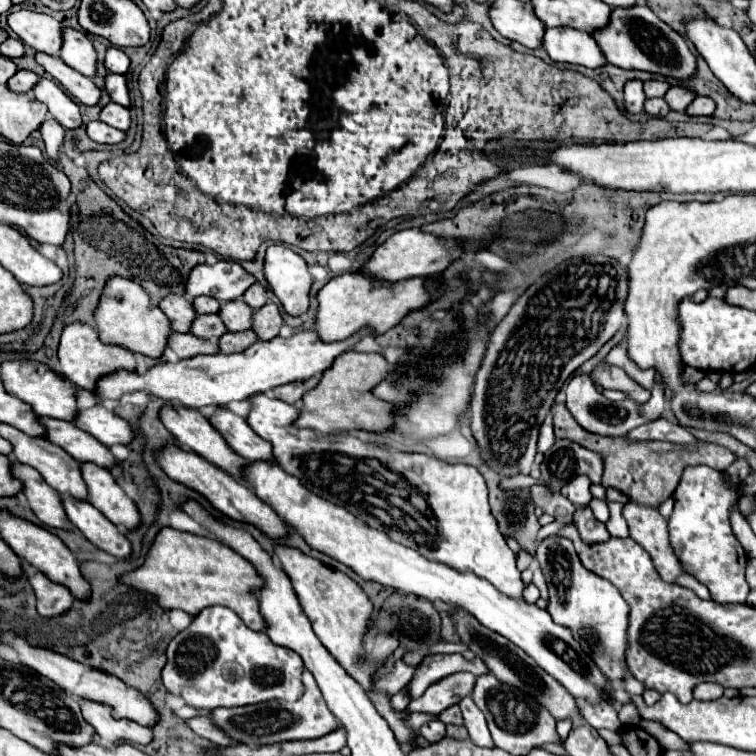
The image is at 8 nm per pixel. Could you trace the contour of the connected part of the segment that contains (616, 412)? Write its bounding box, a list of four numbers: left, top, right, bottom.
[566,374,664,436]

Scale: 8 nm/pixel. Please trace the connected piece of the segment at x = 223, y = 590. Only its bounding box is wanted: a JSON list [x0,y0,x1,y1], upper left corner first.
[120,526,264,628]

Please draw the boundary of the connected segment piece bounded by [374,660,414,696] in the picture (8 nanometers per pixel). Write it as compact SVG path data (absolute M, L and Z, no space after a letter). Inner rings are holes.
M396 660L394 670L374 682L374 690L382 690L382 694L394 696L396 692L400 692L410 682L412 674L414 674L412 666L406 666L402 660Z

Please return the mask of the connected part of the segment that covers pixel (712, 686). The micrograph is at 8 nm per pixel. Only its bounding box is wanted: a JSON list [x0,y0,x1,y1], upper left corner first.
[694,682,722,700]

